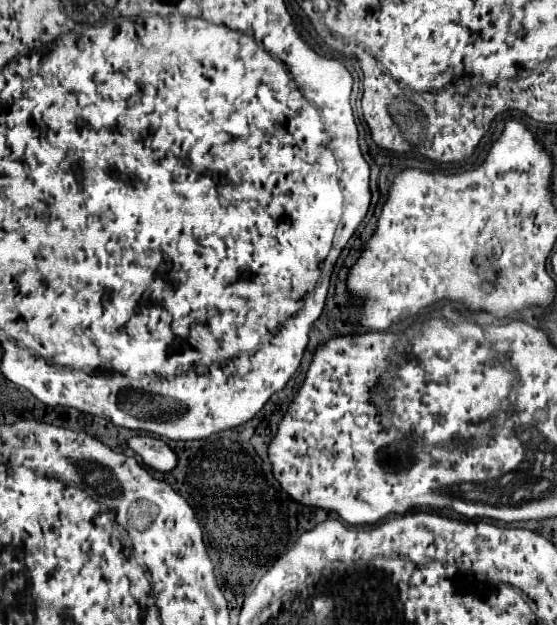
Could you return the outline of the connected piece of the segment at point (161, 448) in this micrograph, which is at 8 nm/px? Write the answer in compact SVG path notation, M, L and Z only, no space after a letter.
M133 437L129 439L129 447L141 455L147 467L161 473L173 471L179 463L175 451L159 437Z

